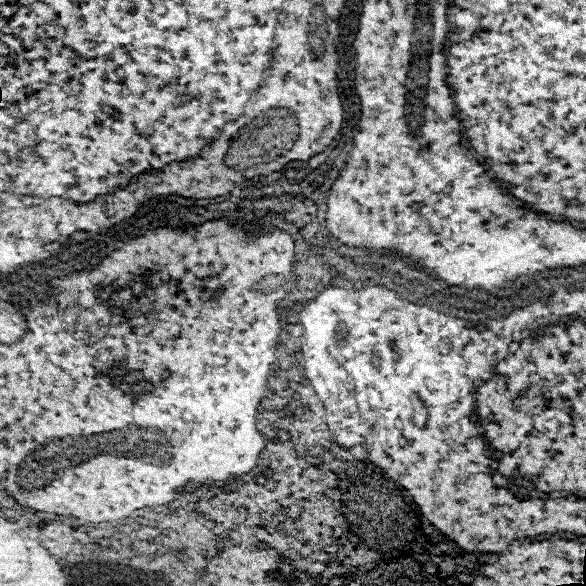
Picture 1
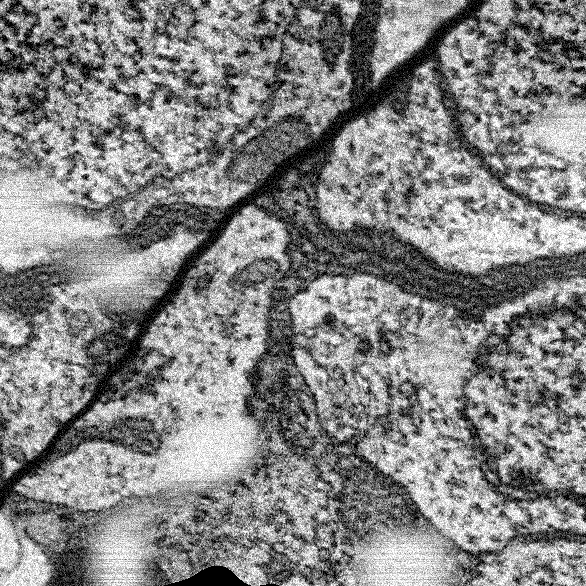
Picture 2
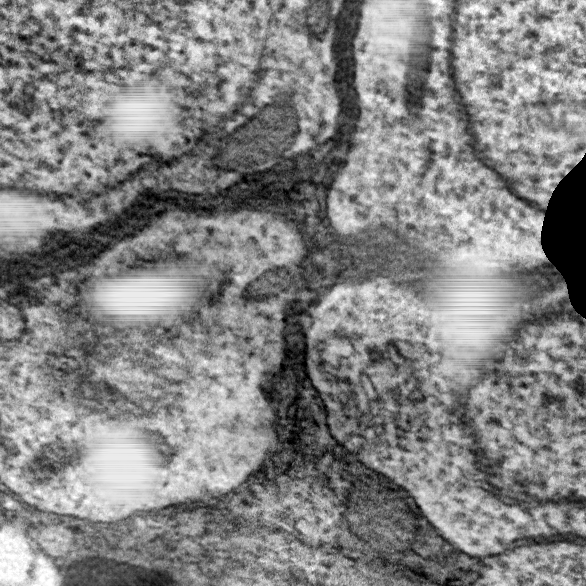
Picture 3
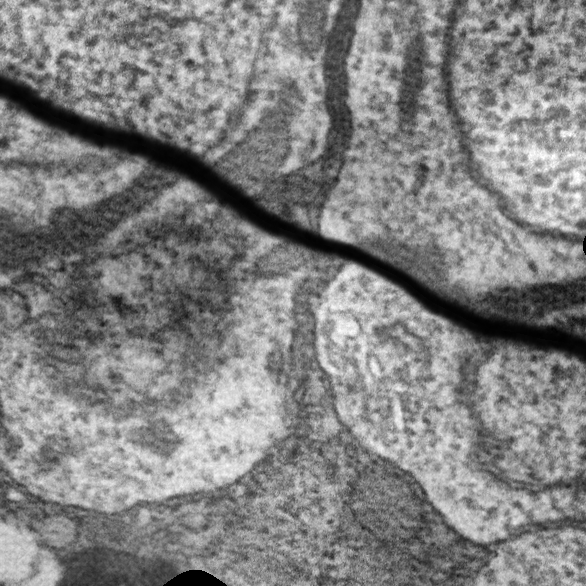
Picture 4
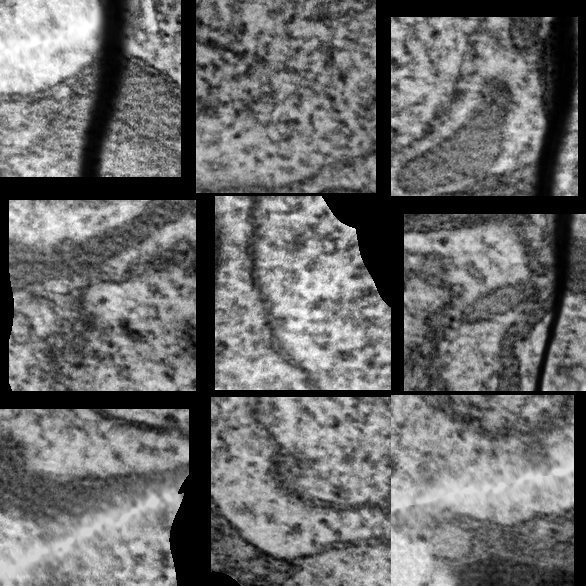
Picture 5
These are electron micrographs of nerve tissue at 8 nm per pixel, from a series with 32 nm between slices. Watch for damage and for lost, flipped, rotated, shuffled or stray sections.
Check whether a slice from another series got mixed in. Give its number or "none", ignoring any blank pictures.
none

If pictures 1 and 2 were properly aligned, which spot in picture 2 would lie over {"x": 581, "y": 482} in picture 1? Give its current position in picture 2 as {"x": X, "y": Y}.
{"x": 578, "y": 479}

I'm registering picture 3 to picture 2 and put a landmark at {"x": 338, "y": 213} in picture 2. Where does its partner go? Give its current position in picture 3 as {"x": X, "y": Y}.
{"x": 348, "y": 223}

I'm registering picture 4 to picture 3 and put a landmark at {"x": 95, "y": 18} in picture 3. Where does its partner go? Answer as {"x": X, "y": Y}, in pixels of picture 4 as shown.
{"x": 85, "y": 42}

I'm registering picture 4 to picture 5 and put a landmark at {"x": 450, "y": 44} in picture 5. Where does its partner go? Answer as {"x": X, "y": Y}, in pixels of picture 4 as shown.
{"x": 244, "y": 42}

